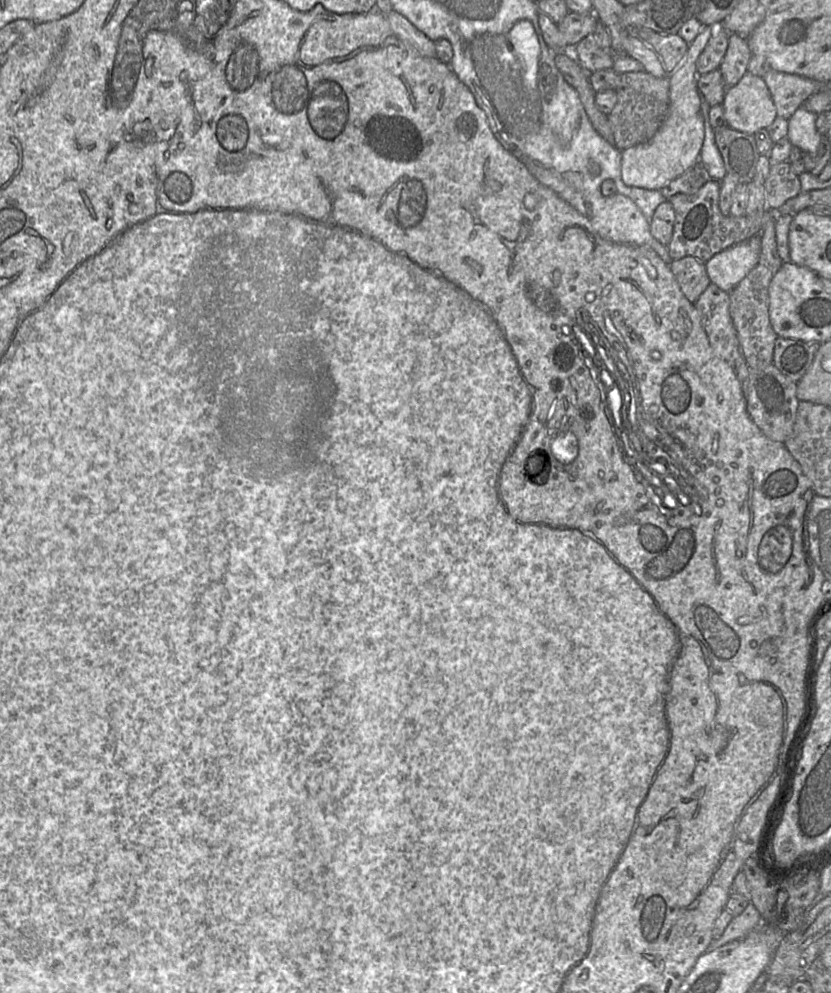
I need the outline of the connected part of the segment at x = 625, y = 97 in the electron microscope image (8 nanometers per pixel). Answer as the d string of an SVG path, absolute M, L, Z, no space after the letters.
M645 71L619 74L617 102L607 115L614 136L614 146L620 151L650 140L660 128L669 109L669 77L655 77Z

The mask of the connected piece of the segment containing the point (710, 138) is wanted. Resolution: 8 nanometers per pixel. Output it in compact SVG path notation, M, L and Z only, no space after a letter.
M701 95L701 111L704 117L704 140L700 152L700 161L708 171L711 180L721 181L726 175L722 155L715 143L714 129L709 123L710 105Z

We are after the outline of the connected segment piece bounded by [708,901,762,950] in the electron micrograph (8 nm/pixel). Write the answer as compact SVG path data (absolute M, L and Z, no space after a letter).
M749 901L744 911L733 917L719 938L714 938L708 950L713 950L729 942L744 938L762 923L762 916L755 905Z

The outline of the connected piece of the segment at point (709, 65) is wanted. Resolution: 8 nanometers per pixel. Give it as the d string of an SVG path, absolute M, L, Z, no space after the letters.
M720 22L712 26L712 36L696 61L698 75L719 69L728 47L729 34Z

